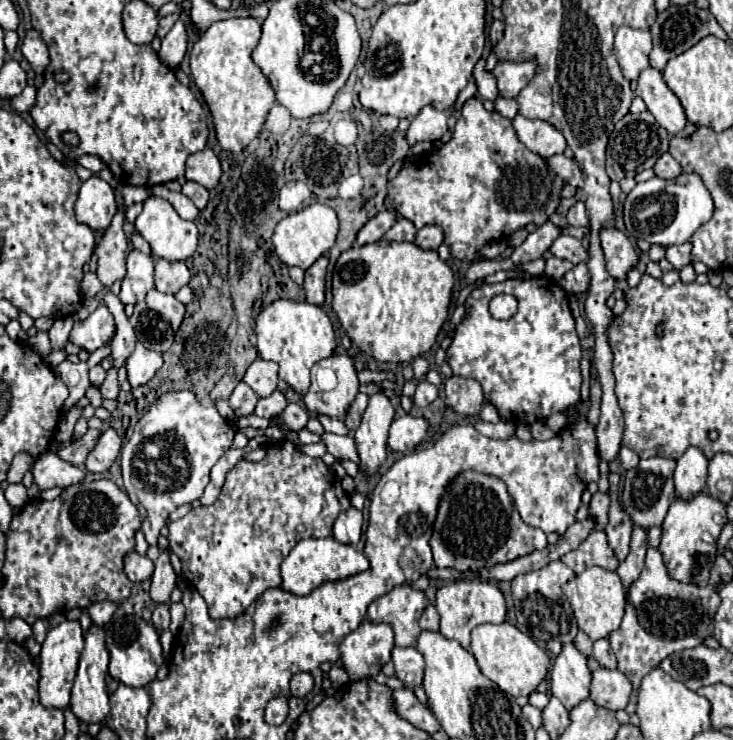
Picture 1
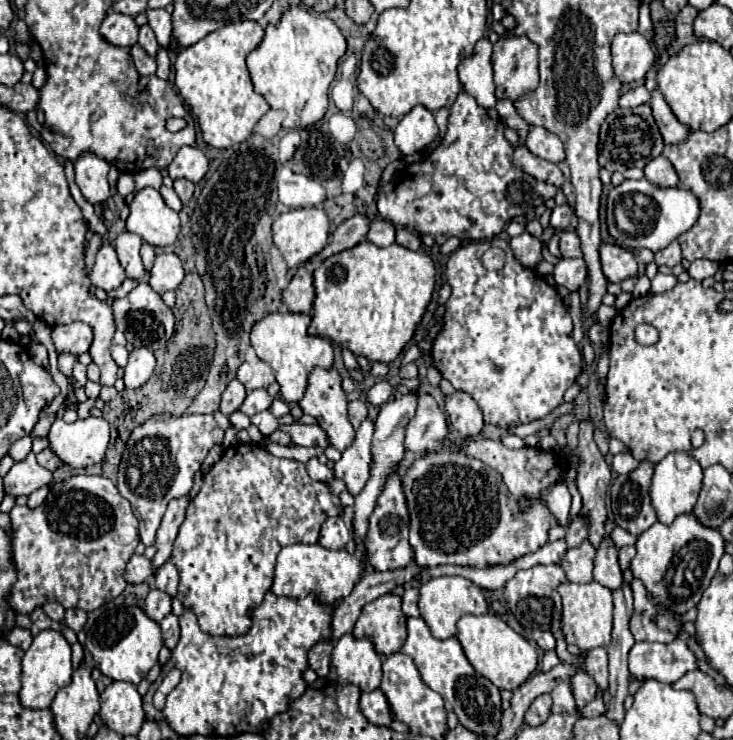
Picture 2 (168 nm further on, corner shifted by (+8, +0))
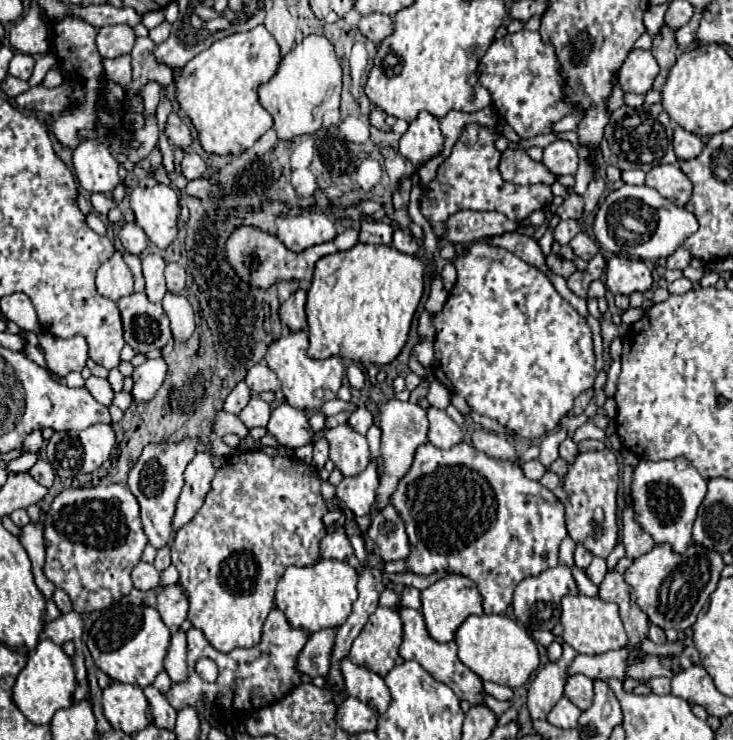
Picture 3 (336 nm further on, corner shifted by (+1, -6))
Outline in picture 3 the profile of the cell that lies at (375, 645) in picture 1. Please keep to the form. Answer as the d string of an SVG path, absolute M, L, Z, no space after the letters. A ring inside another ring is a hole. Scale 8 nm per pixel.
M351 658L341 660L341 674L345 682L345 692L361 702L371 704L379 714L383 714L389 706L389 688L385 680L371 672L365 666L357 666L351 662Z

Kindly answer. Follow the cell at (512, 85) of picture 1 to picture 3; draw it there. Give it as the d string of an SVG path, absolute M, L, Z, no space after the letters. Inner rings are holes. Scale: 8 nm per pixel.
M519 30L493 42L479 62L479 72L479 82L491 92L495 110L503 114L503 118L519 134L519 138L547 134L551 122L561 120L573 110L565 102L559 102L563 96L563 80L559 76L557 56L555 52L551 52L551 46L541 42L539 32Z

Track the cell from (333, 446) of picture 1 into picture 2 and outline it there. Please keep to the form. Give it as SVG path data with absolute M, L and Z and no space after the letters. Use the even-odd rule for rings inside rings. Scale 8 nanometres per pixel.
M290 422L290 424L280 424L280 430L286 432L296 446L322 446L322 448L328 448L326 434L318 424Z

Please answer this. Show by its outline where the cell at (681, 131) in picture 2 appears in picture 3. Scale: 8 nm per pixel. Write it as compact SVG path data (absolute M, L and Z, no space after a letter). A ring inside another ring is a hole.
M673 124L675 128L675 136L673 136L673 148L675 148L675 154L679 160L689 160L689 158L695 158L699 156L699 152L703 150L703 142L699 140L699 136L683 130L681 126Z

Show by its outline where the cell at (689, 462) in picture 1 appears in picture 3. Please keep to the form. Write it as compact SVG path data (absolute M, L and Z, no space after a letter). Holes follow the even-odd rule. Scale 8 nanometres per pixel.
M683 456L661 462L641 460L633 472L631 506L639 516L639 524L643 524L643 528L655 536L655 542L669 542L675 552L683 554L691 542L691 528L705 498L705 490L707 480Z

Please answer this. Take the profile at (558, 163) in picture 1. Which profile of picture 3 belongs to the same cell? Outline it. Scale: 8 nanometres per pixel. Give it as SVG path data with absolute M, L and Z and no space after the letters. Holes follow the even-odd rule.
M507 148L501 156L499 170L507 182L515 182L515 184L547 184L547 186L551 186L553 182L557 182L557 176L543 162L531 160L525 154L525 150Z

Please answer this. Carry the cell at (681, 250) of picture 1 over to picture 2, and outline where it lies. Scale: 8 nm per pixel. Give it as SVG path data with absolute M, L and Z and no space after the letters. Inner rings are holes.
M674 240L672 244L668 244L664 250L660 250L660 252L656 252L654 254L654 262L658 264L658 266L668 266L668 268L674 268L676 264L680 264L682 262L682 252L680 252L680 244Z

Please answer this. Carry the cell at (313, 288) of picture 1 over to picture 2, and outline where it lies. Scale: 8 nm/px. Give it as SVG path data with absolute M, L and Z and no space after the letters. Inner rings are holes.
M300 266L294 278L290 280L288 288L282 290L282 302L288 306L290 312L300 312L300 314L312 312L314 286L312 286L312 274L306 270L306 266Z

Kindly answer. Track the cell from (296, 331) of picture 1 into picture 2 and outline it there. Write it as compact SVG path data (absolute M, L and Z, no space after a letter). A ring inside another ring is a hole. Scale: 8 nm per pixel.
M286 312L286 314L270 314L266 318L262 318L260 322L254 324L250 340L252 340L252 348L256 350L258 358L264 360L266 364L272 366L276 380L280 384L280 394L282 398L290 404L290 402L300 402L300 398L304 396L304 390L308 388L308 374L320 366L320 368L332 368L334 364L334 352L332 352L332 344L326 338L320 336L310 336L306 330L310 326L310 316L306 314L294 314L294 312Z

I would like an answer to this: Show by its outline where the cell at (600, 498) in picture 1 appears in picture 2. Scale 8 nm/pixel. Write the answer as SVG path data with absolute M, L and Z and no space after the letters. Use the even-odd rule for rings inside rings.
M580 516L576 522L570 522L566 530L566 544L574 548L574 546L580 546L586 538L588 538L588 522Z

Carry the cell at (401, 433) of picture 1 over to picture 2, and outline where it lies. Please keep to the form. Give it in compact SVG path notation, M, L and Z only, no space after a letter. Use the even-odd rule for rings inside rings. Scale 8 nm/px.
M416 392L418 408L416 416L408 422L404 446L408 452L422 454L440 450L448 438L448 424L444 412L440 412L438 402L424 392Z

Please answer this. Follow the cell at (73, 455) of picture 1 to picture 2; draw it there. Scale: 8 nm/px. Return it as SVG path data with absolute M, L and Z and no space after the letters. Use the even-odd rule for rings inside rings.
M44 448L38 456L36 456L36 460L40 462L40 466L44 466L46 470L50 470L50 472L54 472L62 462L60 462L60 458L50 450L50 448Z

